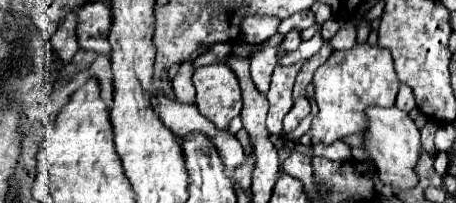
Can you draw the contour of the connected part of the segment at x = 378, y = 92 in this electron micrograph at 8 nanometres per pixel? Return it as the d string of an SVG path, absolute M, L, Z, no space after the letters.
M356 43L350 51L334 51L330 59L316 69L312 85L316 89L314 97L318 103L318 115L312 119L312 127L300 138L300 143L306 146L330 145L344 141L350 135L364 133L368 127L366 107L394 107L400 81L388 49Z

